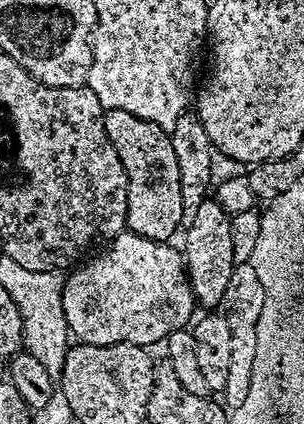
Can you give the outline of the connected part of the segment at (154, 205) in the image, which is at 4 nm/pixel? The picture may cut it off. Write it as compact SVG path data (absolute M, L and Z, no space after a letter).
M109 108L104 114L106 134L122 158L126 170L128 189L127 231L151 240L171 241L176 231L181 231L186 220L182 202L182 182L178 182L178 158L174 155L171 135L154 122L130 114L130 110Z

